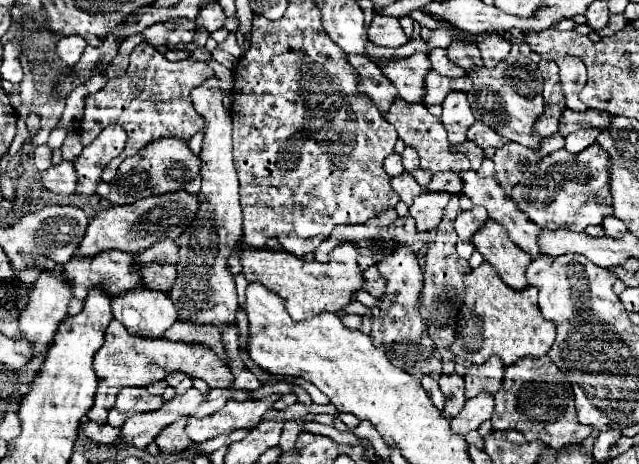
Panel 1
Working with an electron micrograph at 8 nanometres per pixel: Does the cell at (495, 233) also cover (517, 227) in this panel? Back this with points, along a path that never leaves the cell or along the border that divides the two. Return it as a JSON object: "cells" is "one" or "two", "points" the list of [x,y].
{"cells":"two","points":[[488,219],[504,226],[509,236],[517,243],[517,246],[525,249],[525,252],[528,252],[534,259]]}

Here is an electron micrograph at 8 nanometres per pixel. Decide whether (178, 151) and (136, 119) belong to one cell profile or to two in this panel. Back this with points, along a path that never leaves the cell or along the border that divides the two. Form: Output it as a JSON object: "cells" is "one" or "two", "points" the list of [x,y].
{"cells":"two","points":[[125,161],[155,140],[170,137],[170,139],[181,139],[188,142]]}

